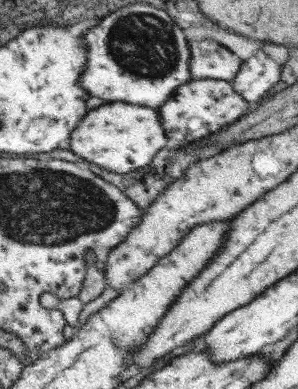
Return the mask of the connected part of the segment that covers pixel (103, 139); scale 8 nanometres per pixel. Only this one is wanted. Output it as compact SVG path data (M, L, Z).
M107 102L98 109L92 109L90 117L78 125L78 133L73 135L74 141L69 141L67 148L86 161L114 173L132 173L150 165L156 153L168 143L168 133L164 133L156 109L124 102Z

